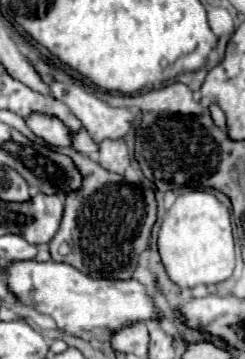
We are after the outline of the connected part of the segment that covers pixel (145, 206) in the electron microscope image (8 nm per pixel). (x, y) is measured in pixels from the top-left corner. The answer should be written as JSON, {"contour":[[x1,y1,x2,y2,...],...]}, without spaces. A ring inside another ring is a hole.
{"contour":[[54,148,54,150,64,152,66,156,72,158,76,168,80,168,80,174,84,176,84,184,76,192,66,194,64,216,62,216,60,228,48,244,52,260,70,264,70,266,78,268,80,272,92,276,92,278,122,278,122,280,130,278,136,264,138,264,140,252,148,246,150,230,152,230,152,224,156,220,154,192,140,188,140,186,134,186,134,184,128,184,120,174,114,174,114,172,100,168,98,162,76,152,74,148]]}

